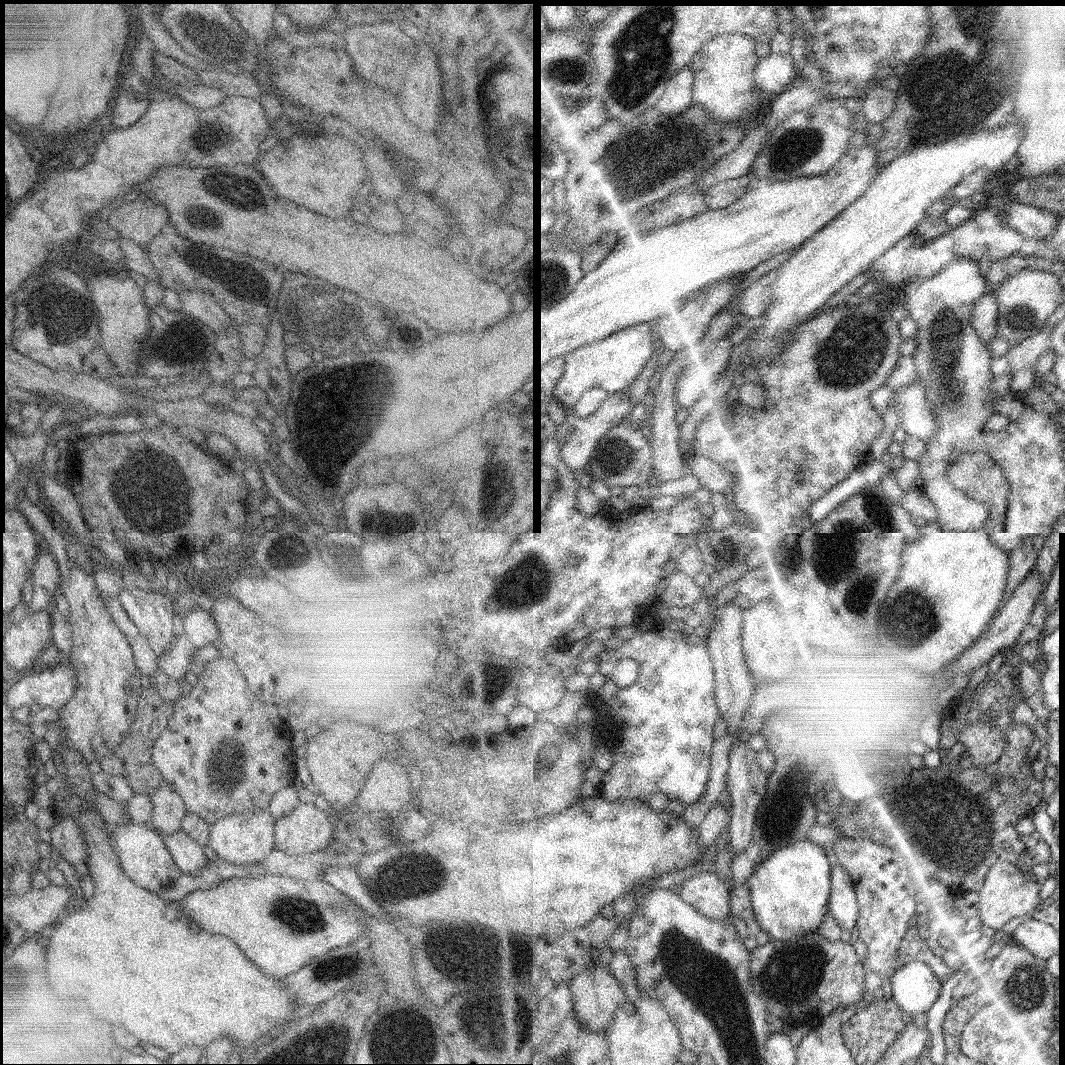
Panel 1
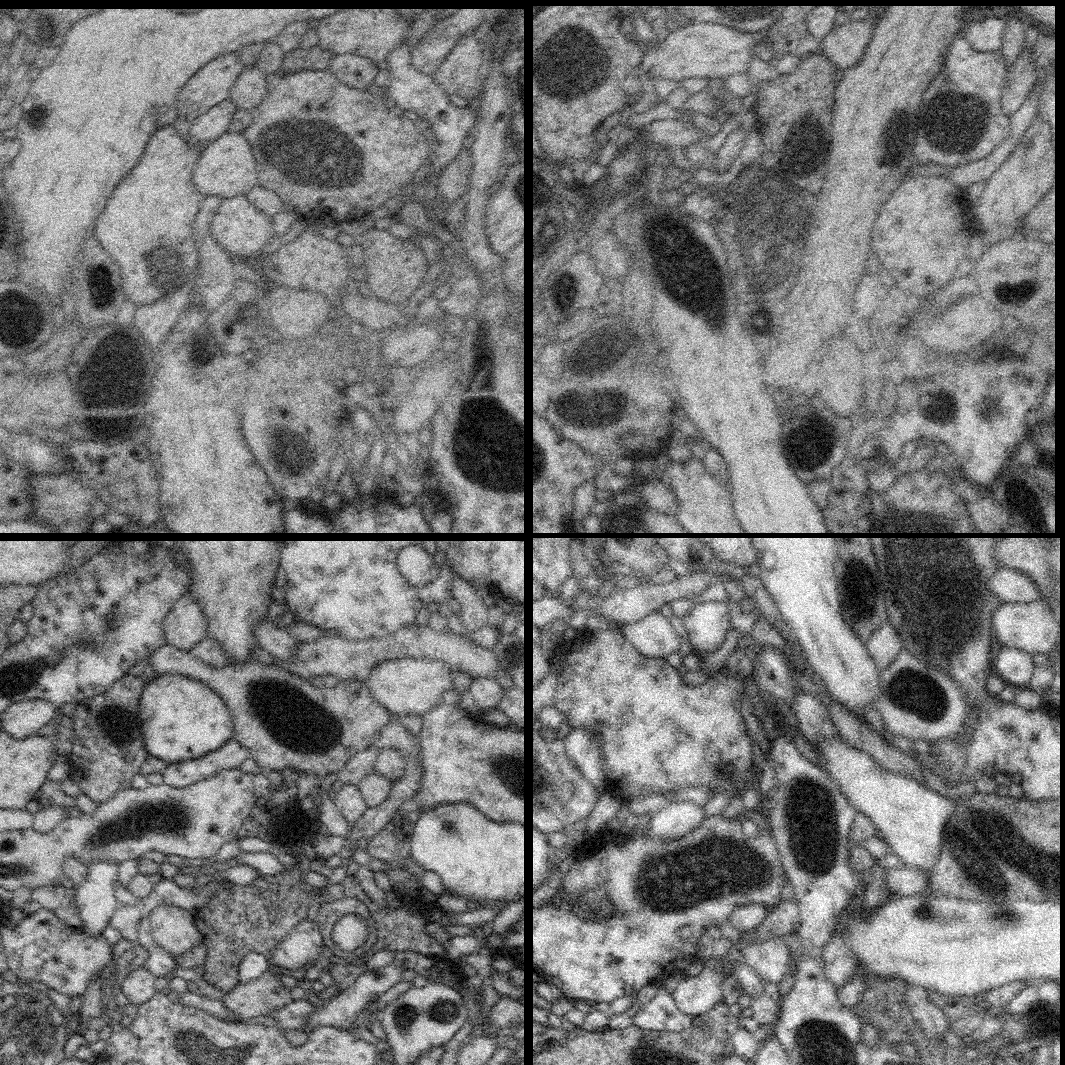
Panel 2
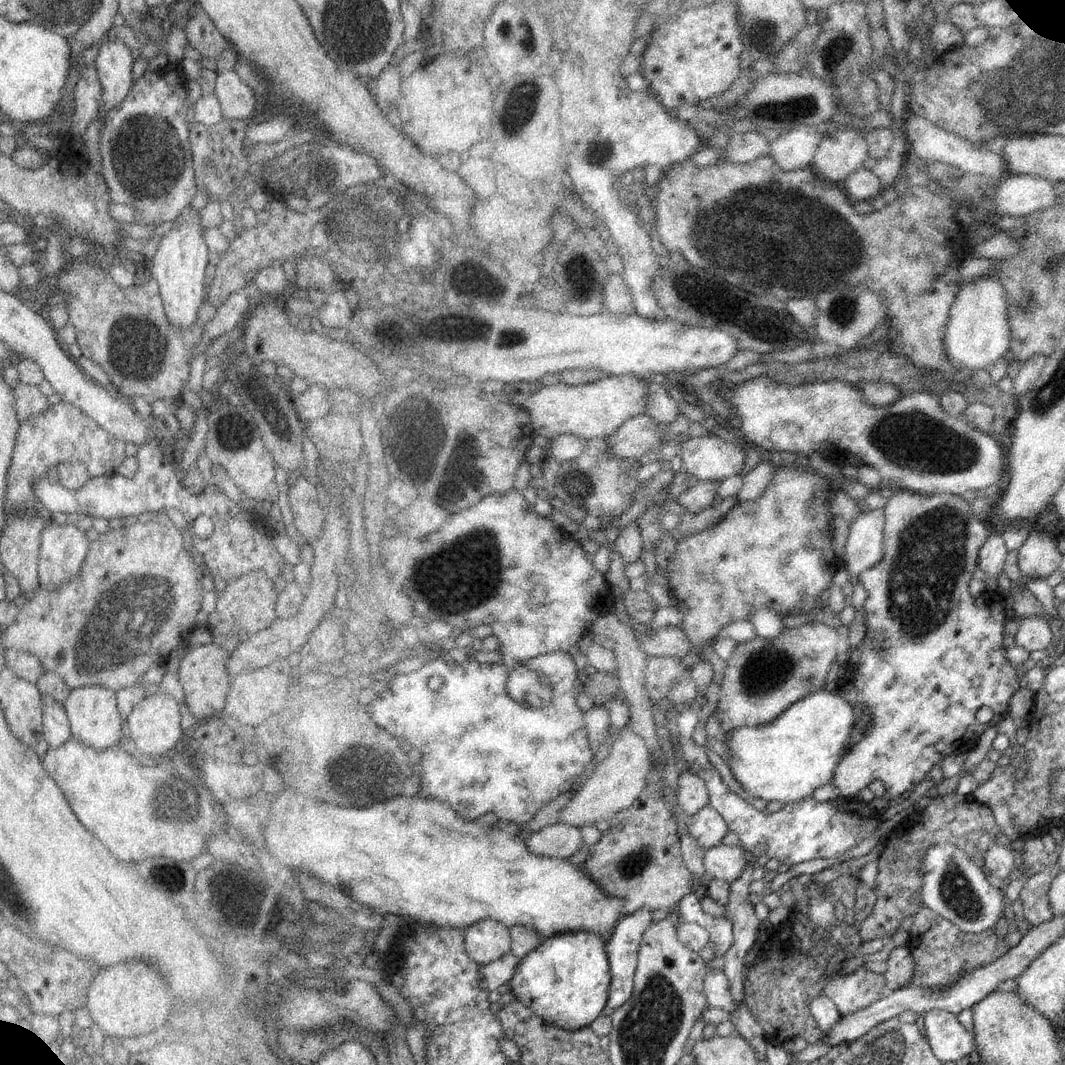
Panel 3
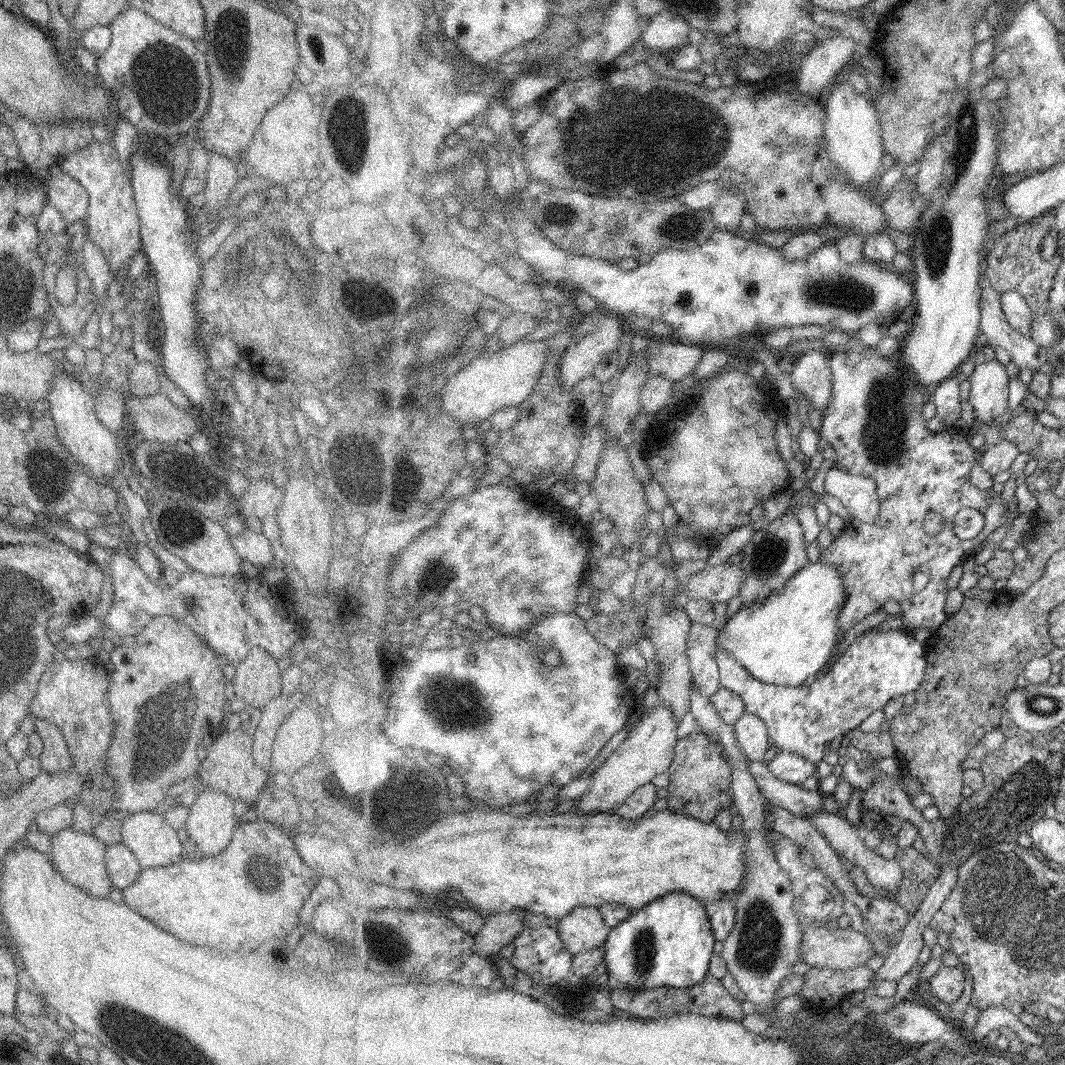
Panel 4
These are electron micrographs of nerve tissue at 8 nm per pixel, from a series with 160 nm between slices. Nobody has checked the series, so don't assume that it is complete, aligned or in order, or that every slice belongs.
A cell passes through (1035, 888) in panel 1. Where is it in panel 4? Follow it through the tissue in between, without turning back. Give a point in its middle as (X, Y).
(842, 949)

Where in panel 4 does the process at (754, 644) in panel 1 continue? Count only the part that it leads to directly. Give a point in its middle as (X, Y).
(651, 750)

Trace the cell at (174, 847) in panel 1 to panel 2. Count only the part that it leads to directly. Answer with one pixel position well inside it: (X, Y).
(213, 122)

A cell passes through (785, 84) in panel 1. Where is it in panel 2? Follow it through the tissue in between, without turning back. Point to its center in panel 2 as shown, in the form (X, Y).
(1016, 668)

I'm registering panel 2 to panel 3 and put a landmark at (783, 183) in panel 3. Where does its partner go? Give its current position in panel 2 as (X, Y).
(989, 581)

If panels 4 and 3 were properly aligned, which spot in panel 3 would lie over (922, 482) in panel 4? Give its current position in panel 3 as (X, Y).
(942, 644)

